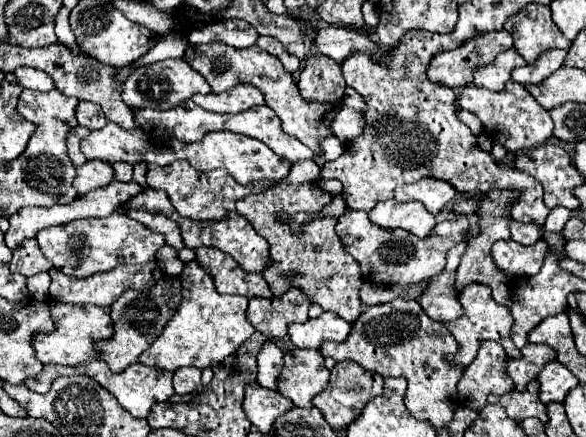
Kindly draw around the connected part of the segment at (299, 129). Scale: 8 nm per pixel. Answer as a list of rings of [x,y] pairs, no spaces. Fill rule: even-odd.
[[[209,42],[209,44],[195,44],[195,46],[187,46],[185,56],[183,56],[193,70],[197,70],[207,84],[211,86],[211,90],[215,94],[219,92],[227,92],[229,88],[237,86],[237,84],[251,84],[255,88],[259,88],[265,94],[265,104],[279,116],[283,130],[289,136],[295,136],[297,140],[301,140],[305,146],[309,146],[315,154],[321,154],[321,140],[333,136],[331,130],[331,122],[335,118],[335,114],[339,112],[339,104],[331,104],[331,102],[307,102],[295,80],[293,74],[289,74],[281,60],[273,54],[267,54],[263,48],[249,46],[249,48],[231,48],[227,44],[221,42]]]

